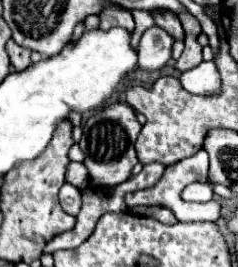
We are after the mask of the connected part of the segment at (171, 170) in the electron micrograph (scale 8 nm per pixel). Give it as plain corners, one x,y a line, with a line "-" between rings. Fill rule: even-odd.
202,148
200,152
196,152
194,156
174,164
174,166
168,166
162,174
162,178
152,186
152,188
146,188
146,190
138,190
138,192
130,192
126,194
126,206
132,208
132,206
164,206
168,210
174,212
175,217
180,222
202,222
202,220
208,220
208,222
216,222
220,218
220,204
216,200
210,200
206,204
196,204
194,202
185,203
180,198
180,190
190,184
190,182
196,182
196,180
204,180
208,176
208,154
206,150

